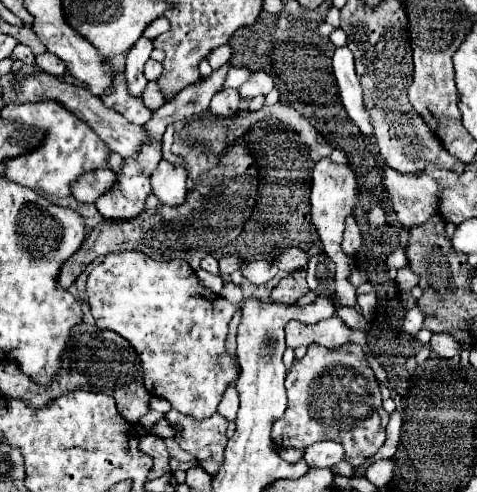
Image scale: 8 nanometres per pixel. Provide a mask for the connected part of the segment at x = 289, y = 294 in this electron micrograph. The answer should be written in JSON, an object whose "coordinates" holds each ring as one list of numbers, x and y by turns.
{"coordinates":[[299,269,279,281,279,285,271,291,271,299,277,305,289,307,289,305,297,305,297,301,307,293,309,293,309,287,305,281,305,269]]}

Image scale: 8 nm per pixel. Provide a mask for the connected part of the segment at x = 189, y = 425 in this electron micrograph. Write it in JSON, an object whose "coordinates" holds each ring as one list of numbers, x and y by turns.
{"coordinates":[[171,409,165,415,165,419,175,429,173,439,177,441,177,445,191,453,207,473,215,476,223,465,224,451,228,442,225,431,229,421,219,413,211,415,209,419,197,421,191,419,189,415,181,415,175,409]]}

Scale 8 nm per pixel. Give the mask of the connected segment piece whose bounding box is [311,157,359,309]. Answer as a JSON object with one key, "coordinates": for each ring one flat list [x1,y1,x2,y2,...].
{"coordinates":[[323,157,313,167,313,183,311,183,311,221,315,223,319,231,319,239,323,243,323,251,335,263,335,281,337,281,337,309,341,307,355,307,357,305,357,293,355,287,347,281,347,275,351,273,353,265,349,263,349,257,341,251,341,239,345,231,345,219,355,211,359,199,359,187,357,187,357,173,351,165,333,163,329,157]]}

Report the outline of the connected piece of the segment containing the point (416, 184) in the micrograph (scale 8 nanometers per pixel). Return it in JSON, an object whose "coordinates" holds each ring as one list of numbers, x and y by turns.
{"coordinates":[[385,167,382,185,405,229,423,225,435,215,435,183,433,179,427,179,427,175,405,175]]}

